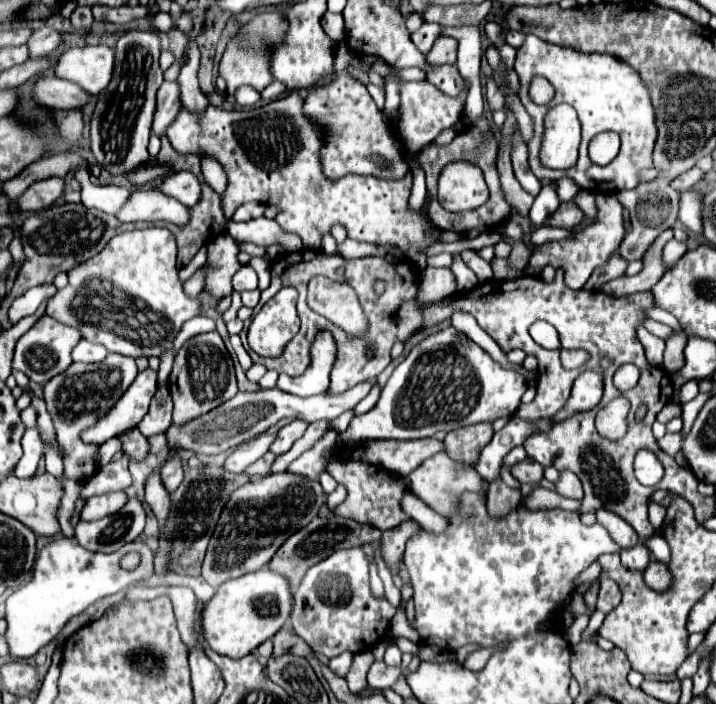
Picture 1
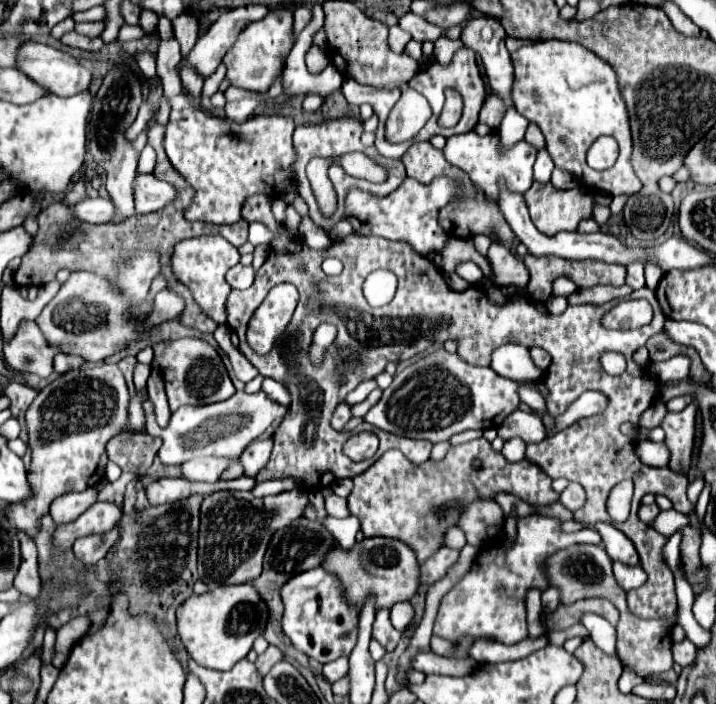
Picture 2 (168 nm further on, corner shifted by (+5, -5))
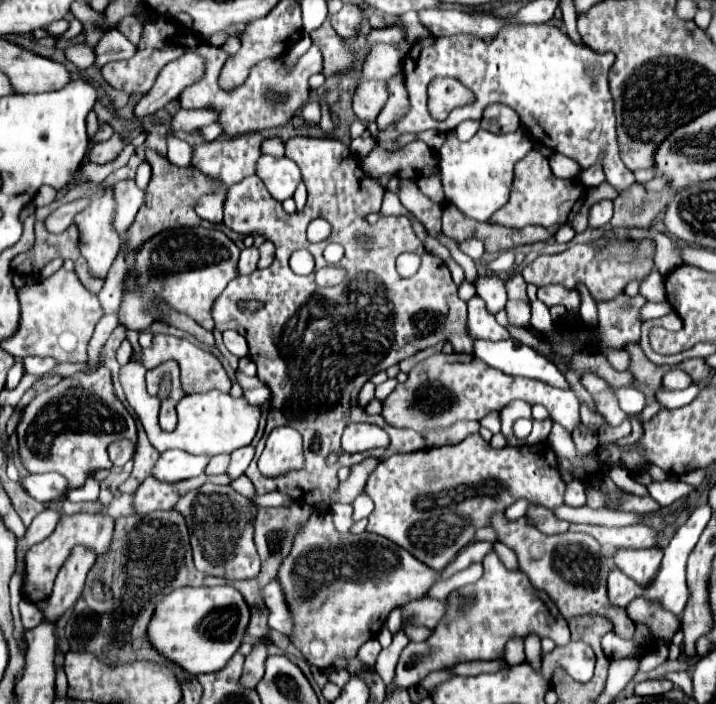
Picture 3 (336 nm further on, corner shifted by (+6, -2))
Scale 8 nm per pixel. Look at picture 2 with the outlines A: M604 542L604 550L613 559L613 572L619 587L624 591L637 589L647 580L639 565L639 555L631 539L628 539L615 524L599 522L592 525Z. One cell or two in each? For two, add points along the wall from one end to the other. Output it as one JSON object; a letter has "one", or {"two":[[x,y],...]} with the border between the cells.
{"A":{"two":[[613,561],[625,562],[628,565],[638,564]]}}

